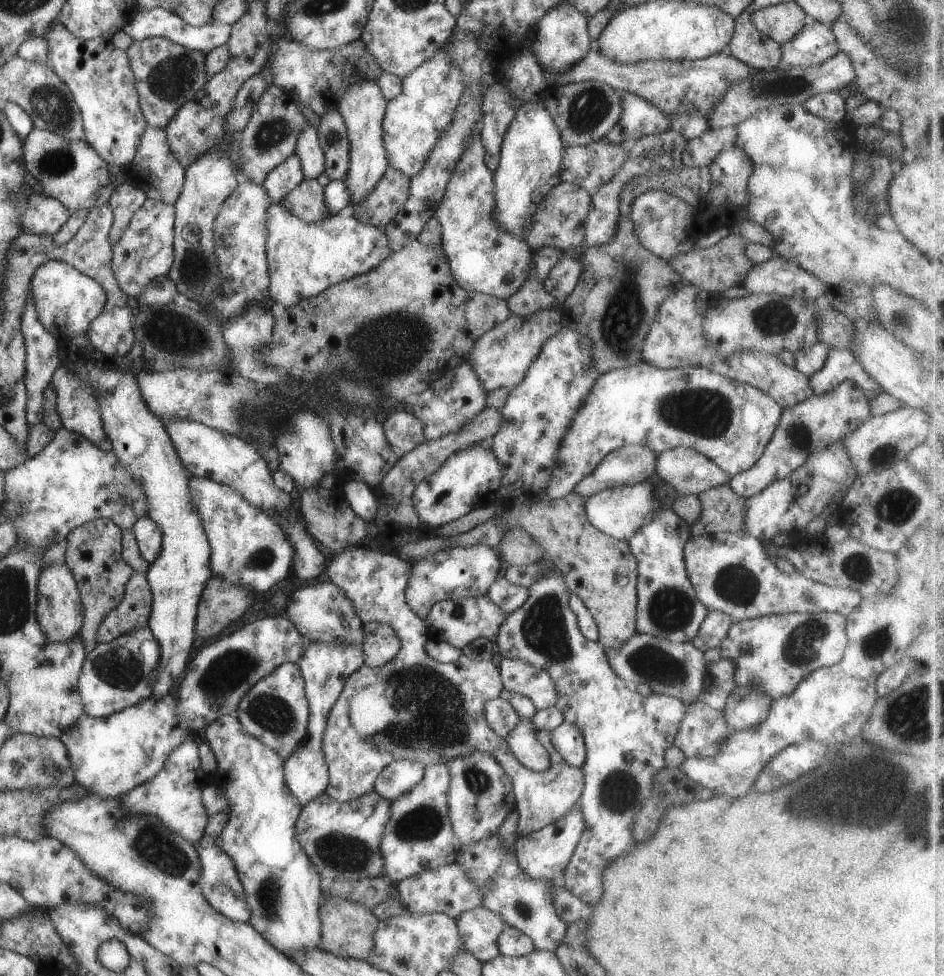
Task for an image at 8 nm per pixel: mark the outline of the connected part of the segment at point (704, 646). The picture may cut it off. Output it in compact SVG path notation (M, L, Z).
M709 611L697 635L693 638L692 644L703 654L710 649L717 648L733 624L734 620L728 614L722 611Z

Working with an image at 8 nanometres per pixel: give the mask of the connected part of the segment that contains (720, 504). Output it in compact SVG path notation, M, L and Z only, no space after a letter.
M729 483L697 494L702 504L701 518L690 526L692 536L704 533L735 533L743 530L744 497L738 496Z

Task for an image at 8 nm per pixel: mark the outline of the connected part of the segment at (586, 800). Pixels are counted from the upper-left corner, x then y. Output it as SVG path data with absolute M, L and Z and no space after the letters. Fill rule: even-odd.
M553 566L539 579L530 586L529 597L526 602L519 606L515 611L512 611L505 623L500 626L499 631L496 634L496 642L499 649L498 658L511 658L520 659L524 662L530 663L538 667L539 669L544 669L548 671L550 678L555 684L557 701L555 706L562 712L564 720L570 724L575 724L582 731L583 737L585 738L586 747L586 758L585 763L581 766L584 775L584 786L582 794L580 795L578 804L581 806L581 811L584 815L584 832L576 845L575 851L571 856L570 862L565 870L564 880L565 887L580 898L580 900L587 905L595 905L602 896L603 893L603 872L611 865L611 862L618 857L625 857L635 848L635 840L632 836L633 822L635 821L635 816L640 812L642 805L646 802L646 799L651 797L651 792L653 789L653 782L655 776L666 767L666 761L664 761L664 752L668 750L675 744L675 736L680 730L680 725L682 719L685 715L685 704L681 700L674 697L669 697L668 695L659 695L652 693L650 696L644 696L638 693L633 686L626 684L625 680L622 680L615 672L612 670L610 663L607 661L605 655L605 648L598 641L589 641L579 629L578 619L576 613L570 608L569 598L571 597L571 590L566 584L565 578L561 571Z

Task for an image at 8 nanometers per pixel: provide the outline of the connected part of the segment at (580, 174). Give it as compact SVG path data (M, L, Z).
M600 139L587 145L564 147L560 178L594 193L618 172L627 159L628 145Z

